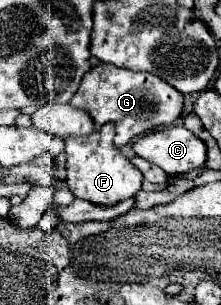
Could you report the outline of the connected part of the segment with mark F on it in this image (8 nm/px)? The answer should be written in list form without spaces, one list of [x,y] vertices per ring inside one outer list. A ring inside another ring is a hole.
[[[104,125],[100,131],[88,135],[88,139],[66,139],[66,185],[76,199],[90,201],[100,207],[112,207],[124,199],[136,197],[142,187],[142,175],[132,167],[130,159],[114,147],[114,131]]]

